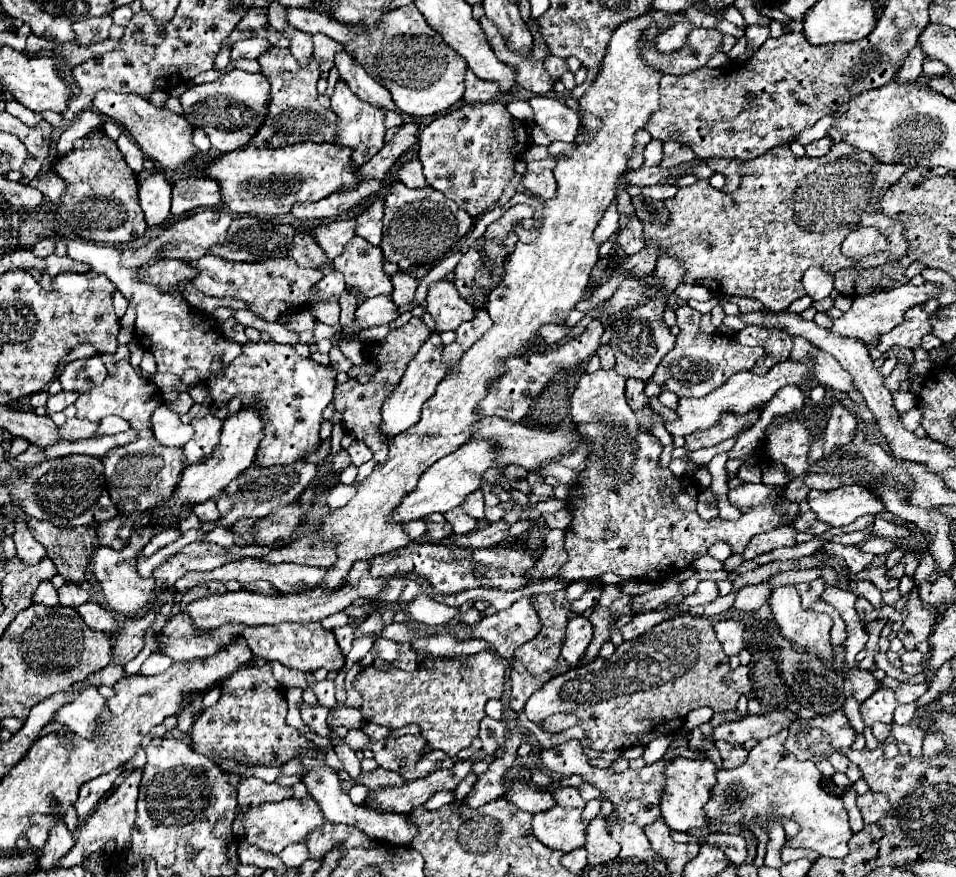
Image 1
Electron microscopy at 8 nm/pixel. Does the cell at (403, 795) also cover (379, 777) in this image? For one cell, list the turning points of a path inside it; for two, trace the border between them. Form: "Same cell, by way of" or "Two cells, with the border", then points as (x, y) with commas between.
Two cells, with the border (369, 791), (374, 791), (376, 790), (376, 788), (379, 787), (403, 786), (407, 781)

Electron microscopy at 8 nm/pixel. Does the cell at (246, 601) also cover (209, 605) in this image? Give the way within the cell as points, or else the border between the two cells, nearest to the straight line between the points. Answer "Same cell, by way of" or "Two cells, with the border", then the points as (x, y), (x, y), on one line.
Same cell, by way of (227, 603)

